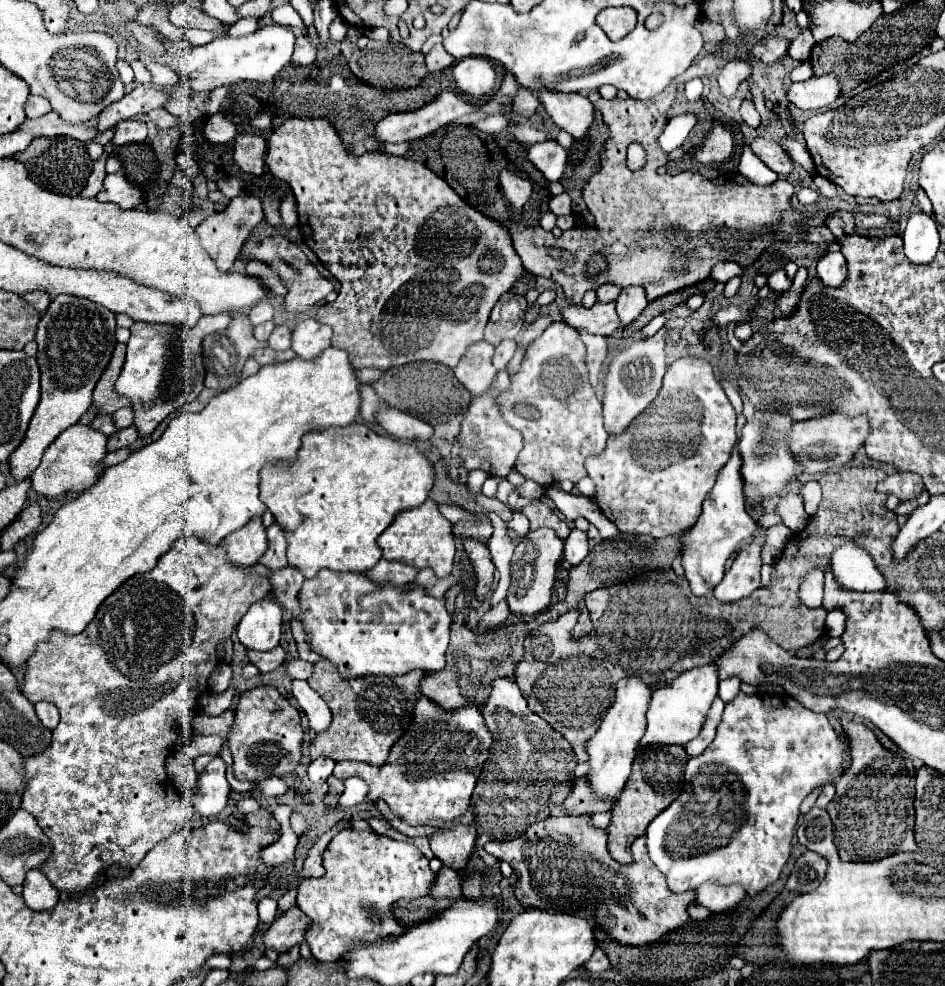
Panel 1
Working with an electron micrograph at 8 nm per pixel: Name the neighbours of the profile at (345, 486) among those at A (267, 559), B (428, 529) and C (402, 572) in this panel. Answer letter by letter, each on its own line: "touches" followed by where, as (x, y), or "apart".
A: touches (285, 540)
B: touches (392, 520)
C: touches (372, 566)

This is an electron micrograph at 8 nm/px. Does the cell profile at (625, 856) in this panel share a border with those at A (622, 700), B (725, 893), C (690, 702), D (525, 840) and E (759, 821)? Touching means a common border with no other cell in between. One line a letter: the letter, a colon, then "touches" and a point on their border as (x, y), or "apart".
A: touches (629, 774)
B: apart
C: touches (661, 744)
D: touches (630, 849)
E: touches (672, 802)

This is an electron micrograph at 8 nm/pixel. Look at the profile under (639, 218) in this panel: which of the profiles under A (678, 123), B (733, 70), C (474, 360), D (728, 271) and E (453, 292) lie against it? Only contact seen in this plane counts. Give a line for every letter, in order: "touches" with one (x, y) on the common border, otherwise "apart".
A: touches (659, 137)
B: touches (741, 59)
C: apart
D: touches (725, 260)
E: touches (516, 252)

